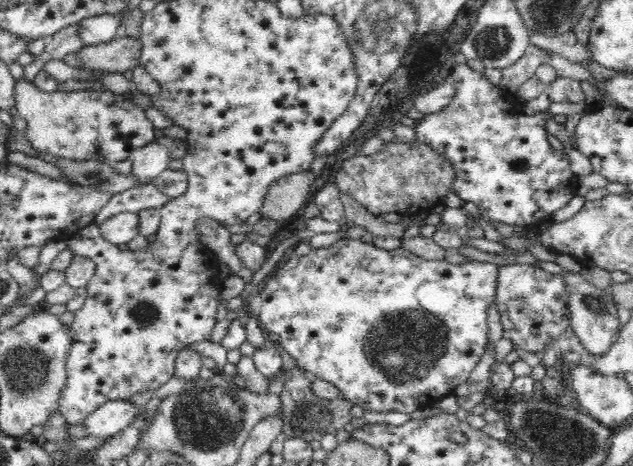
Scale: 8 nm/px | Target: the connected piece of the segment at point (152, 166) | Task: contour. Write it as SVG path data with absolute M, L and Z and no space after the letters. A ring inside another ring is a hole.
M150 142L143 149L138 149L129 157L132 162L131 175L141 184L151 183L164 170L169 169L170 151L161 143Z

